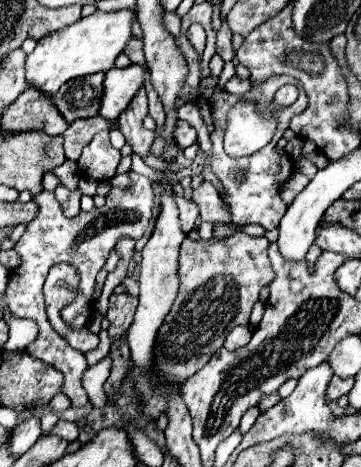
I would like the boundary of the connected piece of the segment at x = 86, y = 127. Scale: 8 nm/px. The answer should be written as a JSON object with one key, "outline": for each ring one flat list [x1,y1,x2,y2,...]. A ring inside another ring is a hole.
{"outline":[[92,116,86,120,74,120,68,130,62,134,64,136,64,152,68,160,78,160,82,148,94,138,96,132,110,128,108,120,102,116]]}

